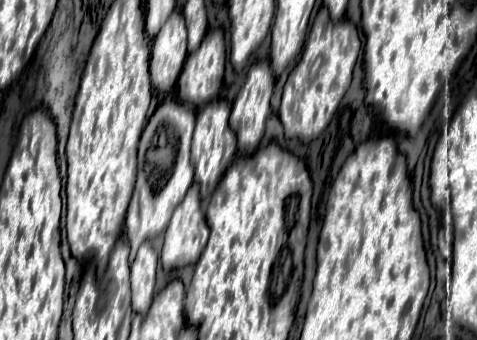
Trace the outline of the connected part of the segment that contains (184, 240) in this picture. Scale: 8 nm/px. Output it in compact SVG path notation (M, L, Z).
M194 182L188 188L184 200L176 206L170 226L166 230L164 248L160 254L160 262L164 270L170 272L176 266L186 266L190 262L196 262L200 258L200 250L204 250L208 232L210 230L200 204L200 192Z

